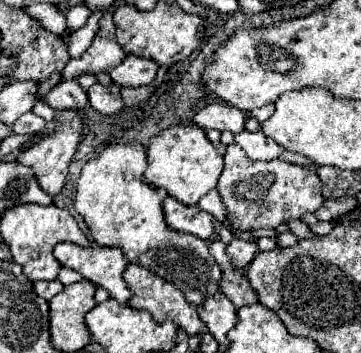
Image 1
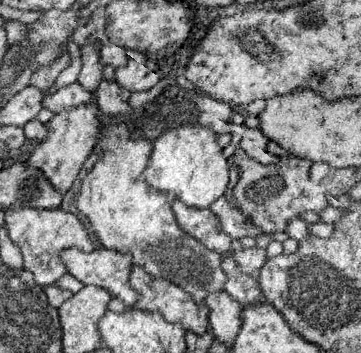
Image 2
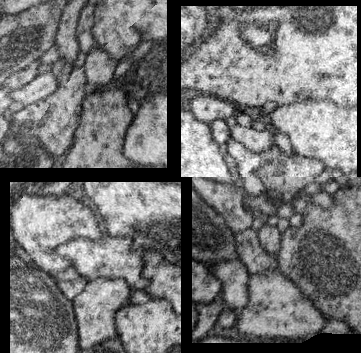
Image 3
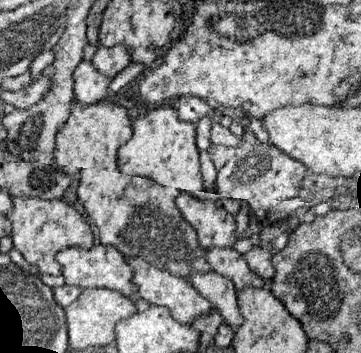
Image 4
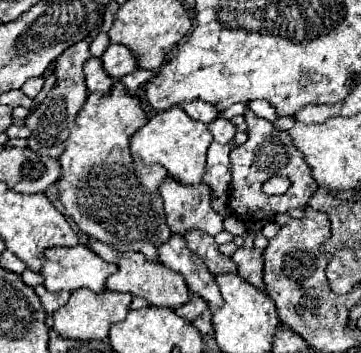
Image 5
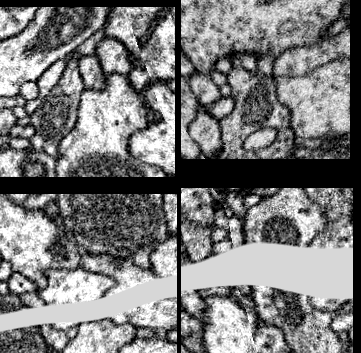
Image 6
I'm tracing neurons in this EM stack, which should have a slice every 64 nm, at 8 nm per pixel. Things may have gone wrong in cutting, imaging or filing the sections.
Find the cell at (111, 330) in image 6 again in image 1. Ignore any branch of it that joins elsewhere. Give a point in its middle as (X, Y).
(69, 331)

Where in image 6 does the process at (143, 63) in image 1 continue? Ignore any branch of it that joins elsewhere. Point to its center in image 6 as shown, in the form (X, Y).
(113, 57)

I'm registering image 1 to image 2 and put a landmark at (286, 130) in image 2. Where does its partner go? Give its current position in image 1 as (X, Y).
(295, 135)

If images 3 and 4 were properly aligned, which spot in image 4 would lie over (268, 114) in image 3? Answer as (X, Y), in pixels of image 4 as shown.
(251, 115)

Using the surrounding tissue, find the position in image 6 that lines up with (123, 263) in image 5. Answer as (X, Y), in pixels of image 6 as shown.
(123, 278)

